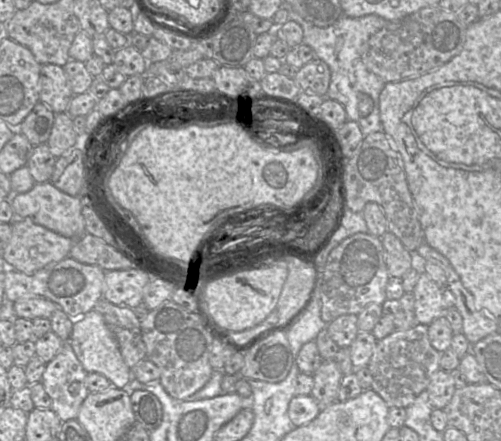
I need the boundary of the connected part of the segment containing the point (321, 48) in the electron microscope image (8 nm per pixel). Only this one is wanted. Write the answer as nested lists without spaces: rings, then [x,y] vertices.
[[[284,3],[289,20],[297,22],[303,29],[303,42],[310,46],[316,57],[324,61],[330,69],[330,85],[325,98],[338,101],[343,105],[348,121],[355,121],[360,126],[363,137],[382,131],[379,113],[379,96],[385,82],[371,72],[361,59],[363,44],[376,32],[385,28],[388,23],[385,18],[375,14],[362,17],[342,15],[328,27],[318,27],[299,15],[290,3]]]

